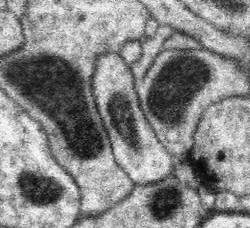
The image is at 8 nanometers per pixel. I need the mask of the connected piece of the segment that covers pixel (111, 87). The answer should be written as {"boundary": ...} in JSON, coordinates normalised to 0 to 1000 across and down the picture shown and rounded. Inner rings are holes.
{"boundary":[[[464,232],[384,241],[384,303],[368,329],[368,404],[416,557],[432,579],[444,649],[472,724],[516,768],[540,811],[608,811],[696,754],[708,702],[640,627],[616,561],[560,469],[520,289]]]}

